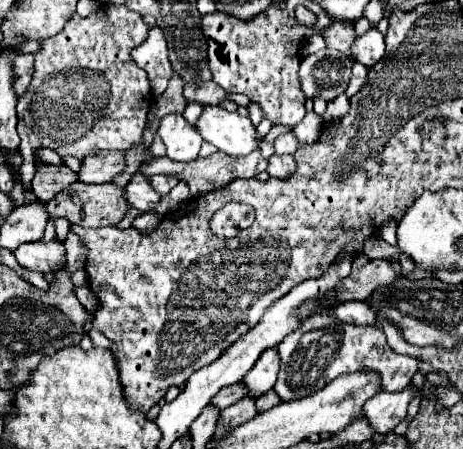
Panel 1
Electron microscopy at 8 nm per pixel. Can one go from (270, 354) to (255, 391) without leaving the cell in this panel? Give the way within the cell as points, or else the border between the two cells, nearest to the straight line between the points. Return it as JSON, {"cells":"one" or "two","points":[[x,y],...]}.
{"cells":"one","points":[[259,371]]}

